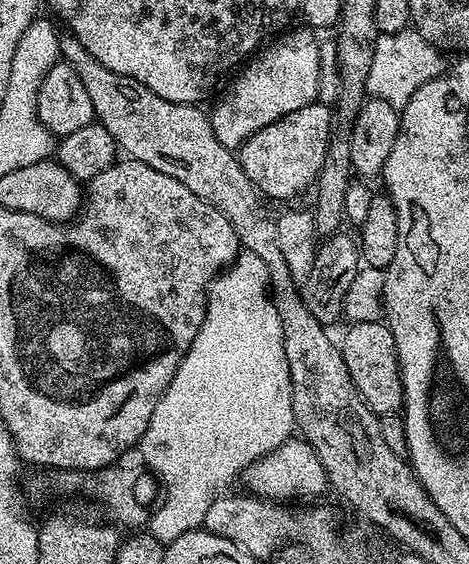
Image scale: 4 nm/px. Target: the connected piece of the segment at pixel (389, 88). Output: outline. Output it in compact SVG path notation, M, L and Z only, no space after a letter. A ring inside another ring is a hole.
M412 26L400 32L379 34L373 46L373 56L367 74L365 91L371 96L401 109L428 80L438 78L448 68L443 54L437 47L426 42Z

